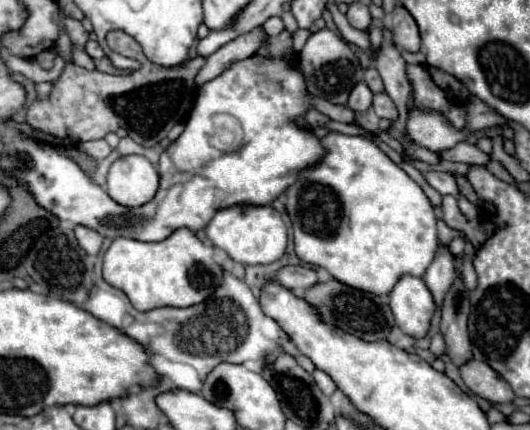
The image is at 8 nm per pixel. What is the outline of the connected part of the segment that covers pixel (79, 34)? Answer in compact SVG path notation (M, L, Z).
M66 18L66 20L64 20L64 28L66 28L66 32L70 34L72 42L78 44L80 48L84 48L84 44L86 44L86 40L88 40L88 32L84 30L84 26L82 26L78 20Z

